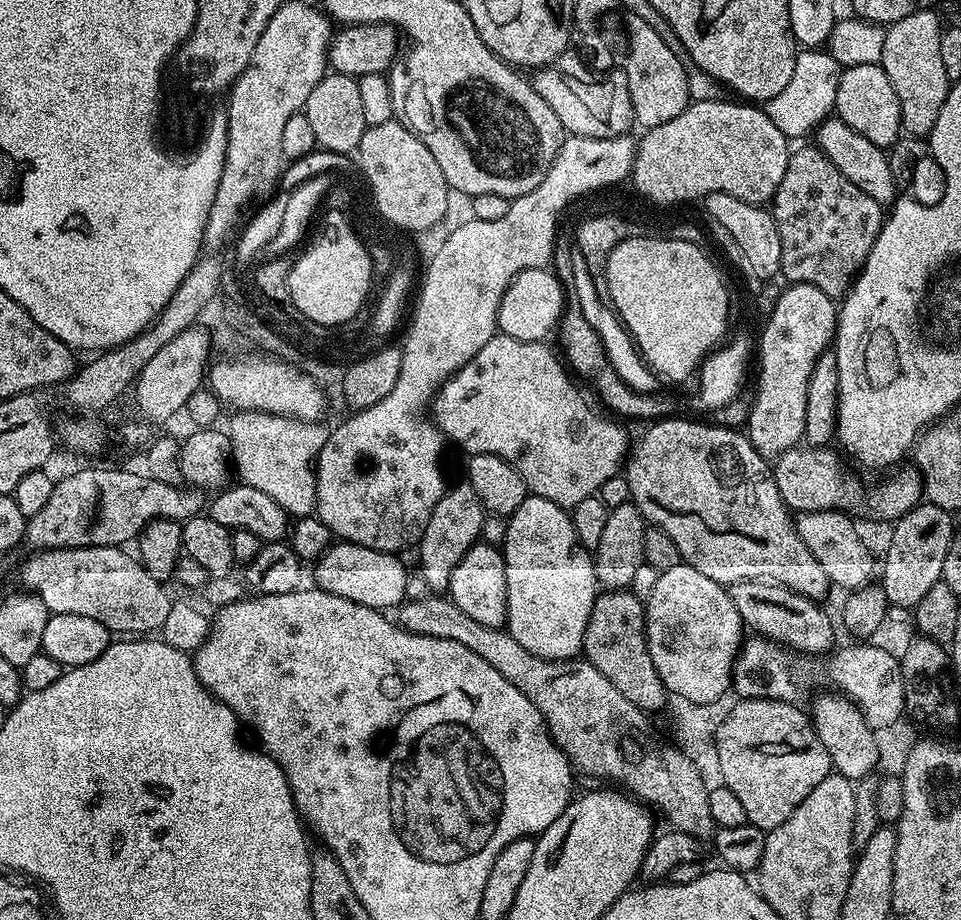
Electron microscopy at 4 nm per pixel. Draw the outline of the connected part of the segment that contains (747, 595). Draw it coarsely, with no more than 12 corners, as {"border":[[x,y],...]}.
{"border":[[768,580],[730,591],[745,629],[823,657],[832,620],[817,601]]}

